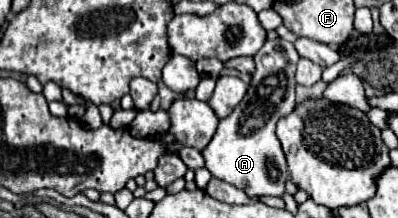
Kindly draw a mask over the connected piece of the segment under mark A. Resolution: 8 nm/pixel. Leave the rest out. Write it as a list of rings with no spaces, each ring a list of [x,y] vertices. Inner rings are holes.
[[[276,38],[272,42],[264,42],[264,46],[254,56],[256,72],[252,76],[246,98],[234,108],[228,118],[220,120],[214,138],[210,140],[206,150],[202,150],[204,164],[210,174],[244,190],[250,198],[284,194],[284,184],[290,174],[274,128],[278,118],[290,114],[296,106],[294,70],[298,58],[298,52],[286,40]]]

